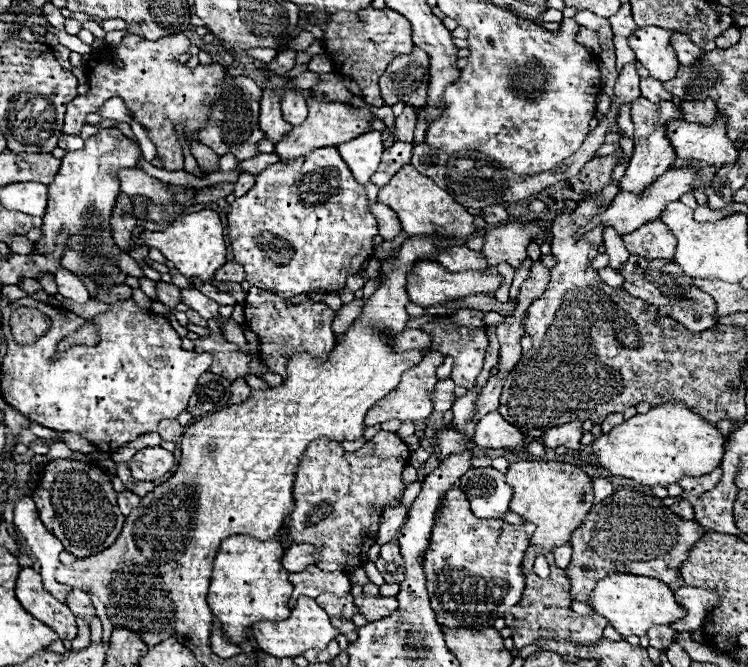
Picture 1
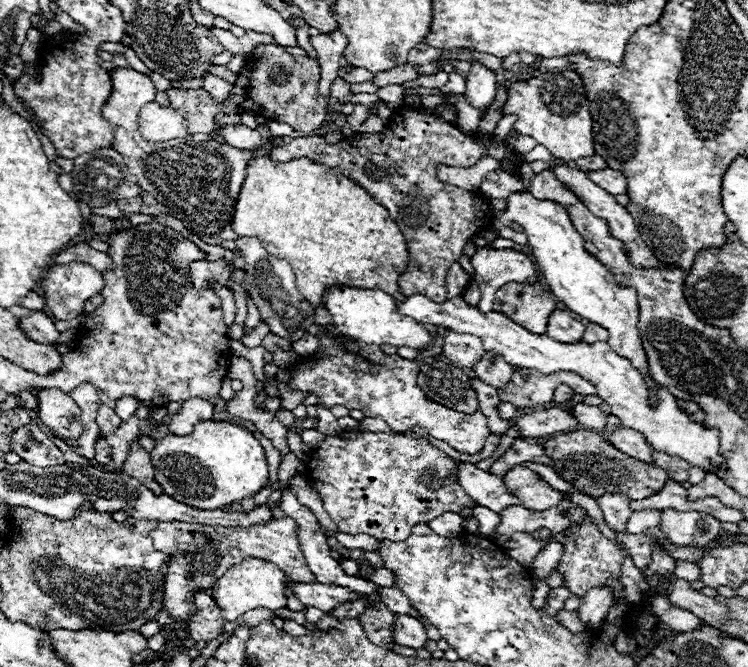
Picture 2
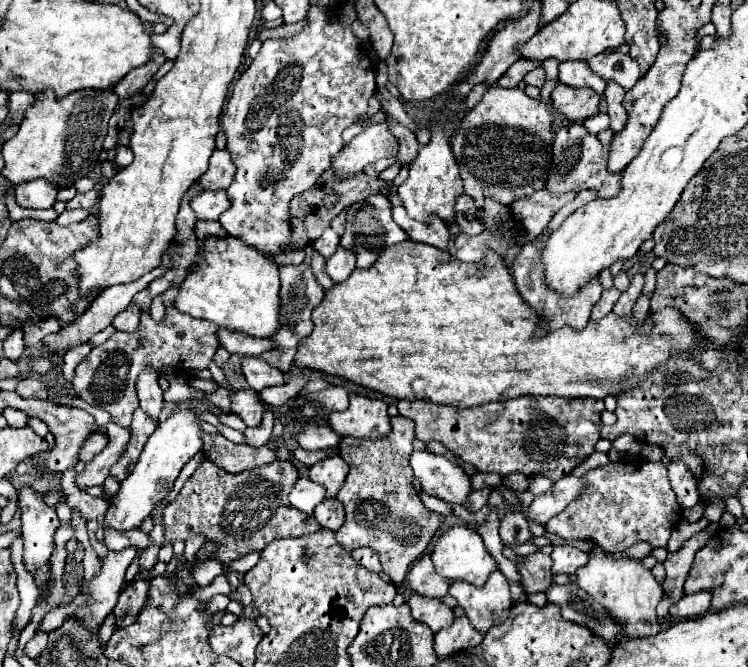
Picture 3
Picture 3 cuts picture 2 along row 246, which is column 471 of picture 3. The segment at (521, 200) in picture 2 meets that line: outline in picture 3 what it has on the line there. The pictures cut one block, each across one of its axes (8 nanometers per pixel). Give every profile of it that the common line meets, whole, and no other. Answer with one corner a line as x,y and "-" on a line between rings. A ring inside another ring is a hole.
454,526
450,530
446,530
436,546
434,546
434,552
432,552
432,562
434,562
434,568
436,572
446,578
446,580
464,580
468,584
474,584
474,586
482,586
486,584
488,576
498,570
498,564
496,560
492,558
492,554
486,550
480,534
476,534
474,530
466,528
466,526

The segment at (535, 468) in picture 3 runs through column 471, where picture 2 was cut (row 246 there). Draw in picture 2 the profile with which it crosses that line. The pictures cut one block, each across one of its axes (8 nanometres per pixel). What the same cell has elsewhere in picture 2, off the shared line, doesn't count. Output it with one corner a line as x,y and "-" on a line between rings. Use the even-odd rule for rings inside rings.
406,104
396,110
392,124
380,134
354,134
338,144
328,144
322,136
294,138
290,144
274,148
268,156
276,162
310,158
330,168
338,168
344,176
364,186
378,204
388,208
392,220
406,238
410,264
400,276
402,294
412,296
420,292
436,302
446,300
446,272
450,264
458,260
470,236
492,226
494,218
492,206
480,190
462,190
440,182
436,178
436,164
442,162
456,168
470,168
482,156
492,156
500,162
502,170
520,176
514,150
506,142
496,140
492,134
464,134
454,124

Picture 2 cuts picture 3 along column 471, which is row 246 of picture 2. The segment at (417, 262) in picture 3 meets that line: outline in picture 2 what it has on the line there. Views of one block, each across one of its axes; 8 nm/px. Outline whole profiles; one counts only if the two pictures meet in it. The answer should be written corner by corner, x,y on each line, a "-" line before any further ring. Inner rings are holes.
268,156
254,158
246,168
246,180
236,200
232,228
240,236
256,236
268,254
288,260
296,274
296,284
304,298
316,308
324,308
324,294
334,286
350,288
378,288
402,302
406,296
400,292
398,278
408,266
408,248
396,222
388,210
374,202
374,198
340,170
312,162
308,158
296,158
290,162
272,162

